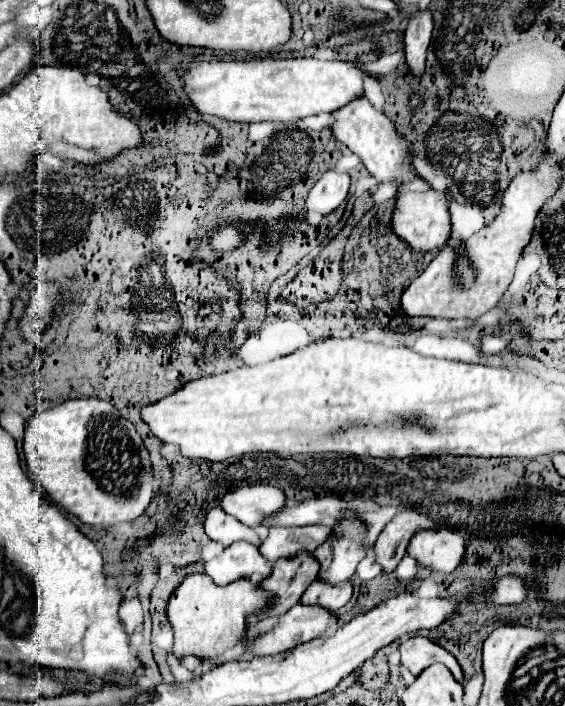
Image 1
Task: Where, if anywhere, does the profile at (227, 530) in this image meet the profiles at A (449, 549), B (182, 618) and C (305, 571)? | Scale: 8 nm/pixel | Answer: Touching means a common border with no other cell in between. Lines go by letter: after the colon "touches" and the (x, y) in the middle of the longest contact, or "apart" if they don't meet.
A: apart
B: apart
C: apart

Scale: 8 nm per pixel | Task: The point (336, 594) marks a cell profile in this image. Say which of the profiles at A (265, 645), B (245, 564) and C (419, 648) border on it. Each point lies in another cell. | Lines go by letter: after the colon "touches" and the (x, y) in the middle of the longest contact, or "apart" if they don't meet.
A: touches (320, 606)
B: apart
C: apart

